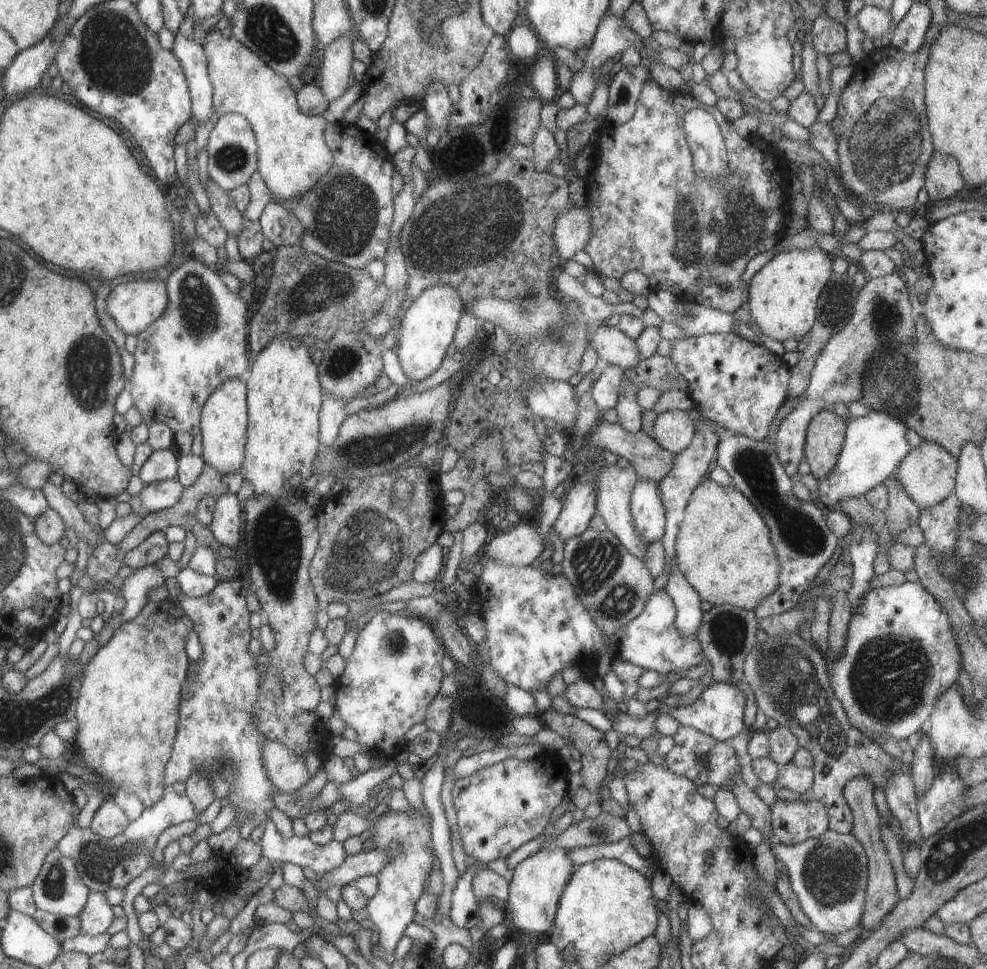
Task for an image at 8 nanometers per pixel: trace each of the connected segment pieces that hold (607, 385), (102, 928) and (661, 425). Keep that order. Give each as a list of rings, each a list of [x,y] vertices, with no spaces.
[[[607,364],[602,371],[599,380],[592,388],[592,398],[600,414],[617,405],[619,391],[625,378],[625,369],[618,365]]]
[[[91,891],[86,906],[78,917],[80,917],[82,935],[95,937],[106,933],[114,920],[114,914],[106,900],[105,892]]]
[[[667,410],[655,418],[651,437],[664,450],[677,455],[692,442],[696,432],[694,425],[695,422],[686,411]]]

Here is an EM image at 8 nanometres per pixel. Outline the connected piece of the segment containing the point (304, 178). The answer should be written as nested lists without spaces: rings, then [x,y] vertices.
[[[212,27],[207,32],[206,44],[203,46],[205,55],[207,58],[208,70],[210,78],[213,84],[213,112],[218,113],[220,116],[226,113],[238,113],[241,114],[251,124],[252,130],[257,138],[257,170],[262,176],[264,182],[267,184],[270,192],[278,201],[289,201],[292,199],[300,198],[303,194],[309,193],[317,184],[318,180],[322,178],[335,164],[333,158],[333,152],[331,148],[325,143],[325,119],[322,115],[307,115],[299,109],[297,103],[297,92],[292,89],[292,86],[288,83],[288,79],[281,74],[278,74],[275,70],[272,70],[268,64],[266,64],[257,54],[254,54],[249,48],[246,48],[238,39],[234,36],[231,38],[224,38],[220,31]]]

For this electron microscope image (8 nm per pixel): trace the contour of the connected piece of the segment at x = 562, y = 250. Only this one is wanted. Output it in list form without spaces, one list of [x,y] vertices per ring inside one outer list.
[[[572,207],[569,211],[559,214],[553,228],[555,253],[562,261],[573,258],[583,252],[591,237],[591,224],[588,209]]]

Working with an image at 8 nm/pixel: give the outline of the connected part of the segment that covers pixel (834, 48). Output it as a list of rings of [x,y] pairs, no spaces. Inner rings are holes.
[[[819,15],[813,23],[812,40],[818,53],[846,53],[846,27],[830,17]]]

